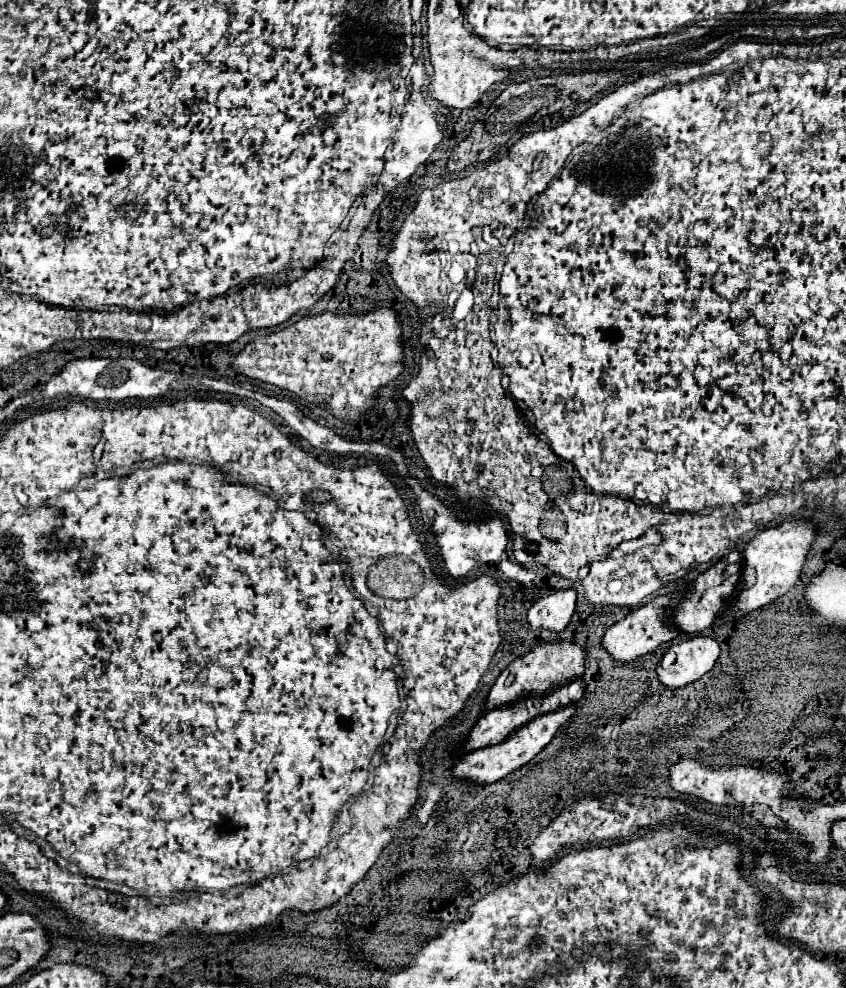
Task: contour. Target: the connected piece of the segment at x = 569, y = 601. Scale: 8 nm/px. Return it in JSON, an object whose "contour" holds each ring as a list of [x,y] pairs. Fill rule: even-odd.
{"contour":[[[566,589],[566,591],[550,593],[538,599],[530,607],[526,619],[530,629],[534,629],[536,633],[542,633],[542,631],[562,633],[570,623],[574,607],[576,607],[576,591]]]}

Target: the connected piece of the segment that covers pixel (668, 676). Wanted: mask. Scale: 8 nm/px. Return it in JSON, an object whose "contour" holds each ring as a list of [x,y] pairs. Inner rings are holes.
{"contour":[[[688,637],[668,647],[658,663],[658,679],[666,689],[680,689],[712,669],[720,655],[718,641],[712,637]]]}

